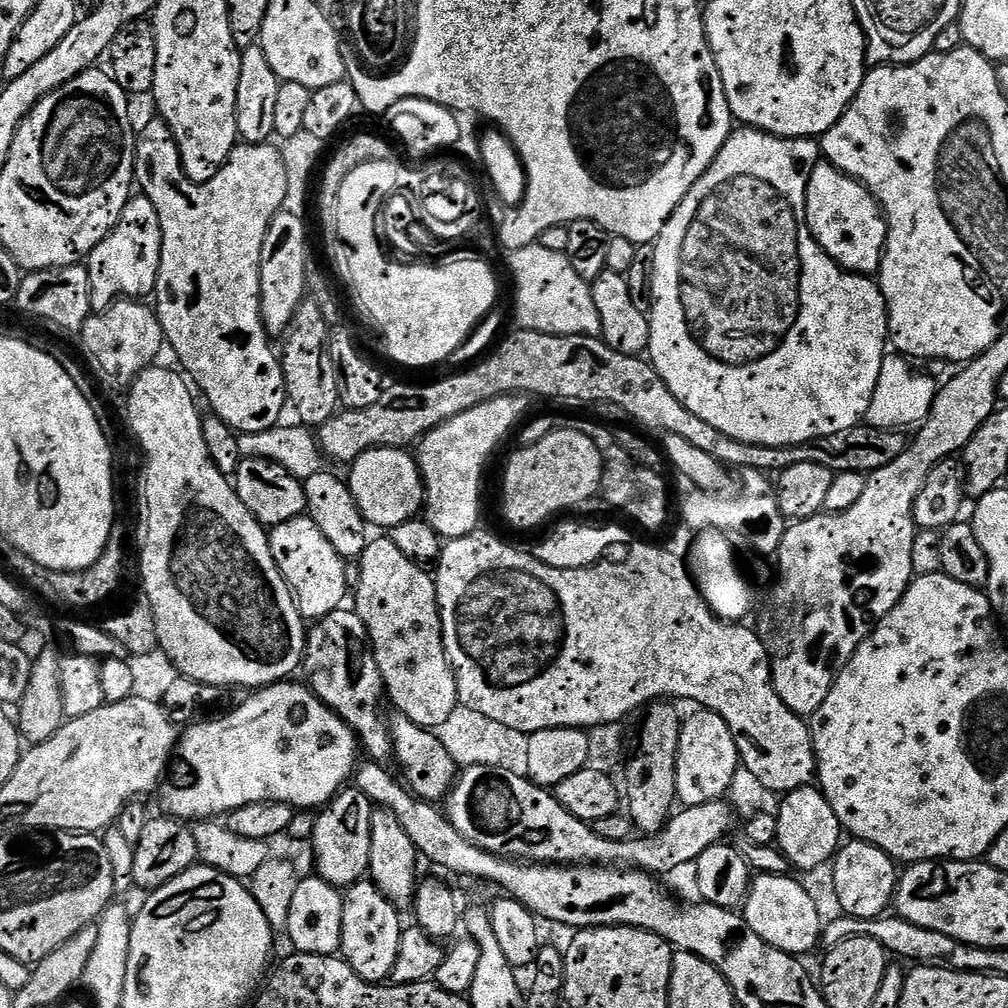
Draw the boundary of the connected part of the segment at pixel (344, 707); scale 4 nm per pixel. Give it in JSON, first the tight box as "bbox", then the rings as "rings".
{"bbox":[302,610,393,762],"rings":[[[337,610],[326,614],[307,629],[302,661],[302,673],[304,672],[302,680],[330,711],[337,712],[342,718],[342,722],[346,722],[346,726],[350,726],[350,730],[356,736],[359,747],[367,759],[388,762],[393,759],[392,734],[388,731],[385,717],[383,715],[380,717],[380,698],[382,700],[386,694],[384,679],[378,670],[376,655],[362,618],[354,610],[344,611]]]}

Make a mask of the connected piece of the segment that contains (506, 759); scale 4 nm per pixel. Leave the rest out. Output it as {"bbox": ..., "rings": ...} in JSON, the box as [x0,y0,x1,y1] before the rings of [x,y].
{"bbox":[438,706,528,776],"rings":[[[458,706],[454,714],[450,714],[446,722],[442,722],[438,735],[442,746],[446,746],[446,754],[450,754],[450,758],[454,758],[461,769],[470,766],[494,766],[510,770],[519,776],[528,775],[528,736],[518,730],[510,730],[510,726],[502,726],[502,722],[494,722],[494,718],[486,718],[486,714],[478,714],[478,710]]]}

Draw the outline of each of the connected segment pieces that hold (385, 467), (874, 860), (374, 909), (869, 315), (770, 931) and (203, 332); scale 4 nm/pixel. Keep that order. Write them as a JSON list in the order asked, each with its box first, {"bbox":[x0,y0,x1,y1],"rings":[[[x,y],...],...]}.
[{"bbox":[347,448,424,530],"rings":[[[367,448],[347,472],[348,489],[354,494],[358,510],[373,529],[391,530],[421,515],[424,479],[420,477],[420,465],[411,451],[403,448]]]},{"bbox":[831,839,898,920],"rings":[[[849,839],[836,852],[831,861],[832,884],[836,887],[836,900],[840,903],[839,911],[846,916],[873,920],[889,911],[896,895],[898,864],[886,855],[878,846],[867,844],[864,840]]]},{"bbox":[339,878,402,984],"rings":[[[365,878],[356,884],[348,885],[343,893],[344,905],[342,906],[342,942],[339,955],[352,967],[354,974],[371,984],[385,983],[391,977],[394,961],[398,958],[398,942],[402,931],[400,924],[401,909],[378,890],[378,886],[371,879]]]},{"bbox":[647,127,890,448],"rings":[[[737,127],[722,150],[718,150],[706,174],[702,174],[686,198],[682,198],[666,226],[662,226],[662,234],[654,241],[648,317],[650,342],[647,355],[650,363],[666,386],[670,386],[674,398],[678,398],[682,406],[690,410],[690,414],[698,414],[698,418],[702,418],[702,422],[710,422],[714,430],[722,430],[722,434],[747,444],[781,448],[857,427],[867,417],[870,398],[874,394],[874,386],[878,386],[878,374],[890,348],[888,307],[879,283],[871,275],[856,275],[837,265],[824,252],[807,226],[808,179],[821,160],[820,145],[815,139],[772,136],[759,128]]]},{"bbox":[742,874,822,958],"rings":[[[788,874],[782,876],[757,875],[753,879],[752,889],[748,891],[748,896],[744,899],[742,915],[750,926],[750,930],[754,930],[754,934],[758,934],[762,942],[797,958],[804,958],[807,952],[817,951],[822,931],[822,919],[820,920],[820,908],[816,905],[815,898],[798,881],[791,880],[790,877],[791,875]]]},{"bbox":[134,124,288,434],"rings":[[[152,124],[146,125],[144,132],[148,136],[153,136],[149,140],[141,139],[137,143],[136,175],[134,180],[142,195],[150,198],[150,202],[154,202],[154,210],[158,210],[158,222],[162,226],[162,258],[158,266],[158,282],[156,283],[154,293],[154,301],[156,300],[154,311],[164,331],[167,347],[170,349],[170,352],[172,348],[173,354],[180,359],[181,366],[179,365],[179,367],[187,373],[191,383],[197,389],[200,387],[204,391],[204,396],[208,399],[209,406],[212,407],[209,409],[211,409],[215,416],[222,418],[222,422],[229,424],[233,432],[243,434],[275,428],[281,423],[280,415],[283,414],[284,408],[286,412],[288,392],[284,389],[284,371],[280,365],[280,356],[277,349],[276,352],[272,349],[273,341],[264,329],[264,323],[260,314],[260,255],[262,254],[262,246],[266,242],[266,234],[268,233],[270,222],[277,212],[283,209],[284,199],[286,198],[286,166],[282,162],[280,148],[272,142],[266,144],[237,143],[236,147],[232,149],[230,158],[222,166],[222,170],[218,170],[218,174],[214,174],[214,178],[210,178],[210,182],[195,184],[184,173],[184,167],[180,164],[179,155],[171,154],[172,156],[164,156],[165,133],[163,131],[161,131],[162,133],[156,132],[156,128]]]}]

